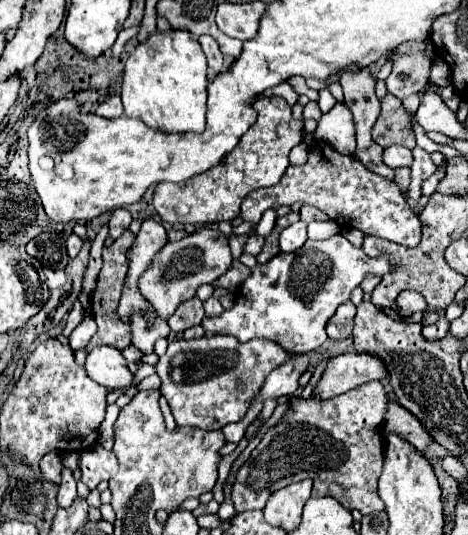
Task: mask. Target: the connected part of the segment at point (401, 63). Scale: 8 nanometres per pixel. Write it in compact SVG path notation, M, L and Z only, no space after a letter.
M430 44L426 52L408 54L408 56L396 56L396 52L390 52L394 58L394 70L386 78L386 88L396 98L406 98L410 94L418 94L424 90L428 78L430 78L430 64L436 56L434 46Z

